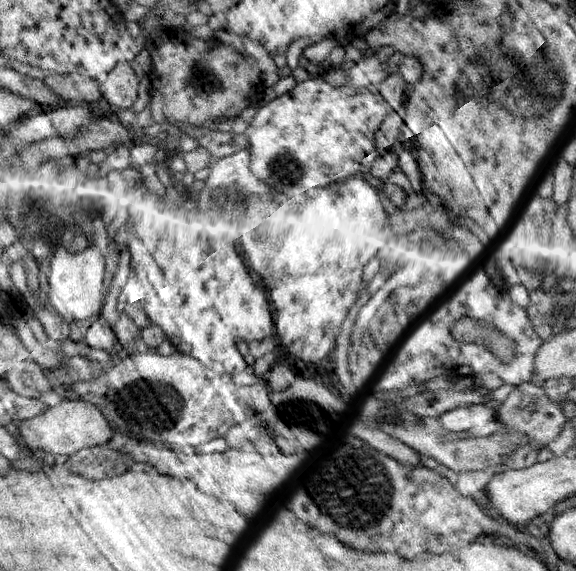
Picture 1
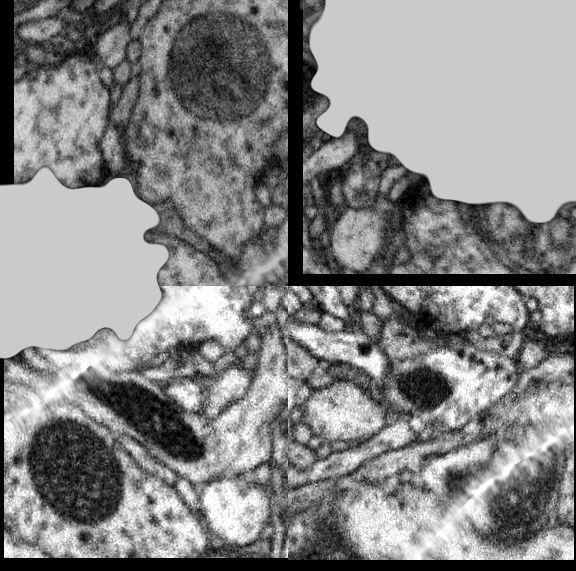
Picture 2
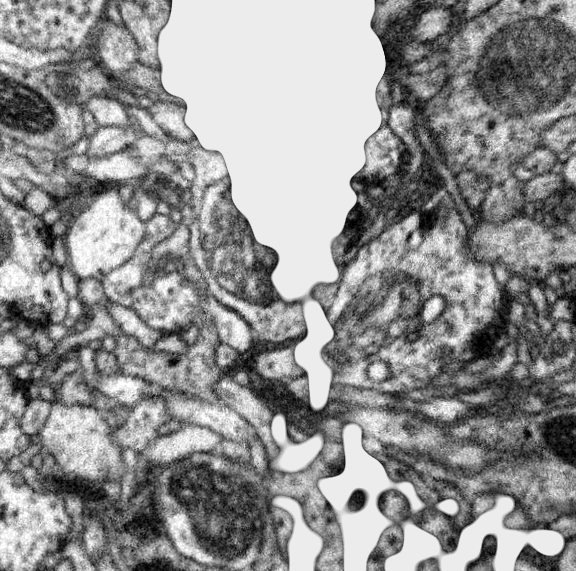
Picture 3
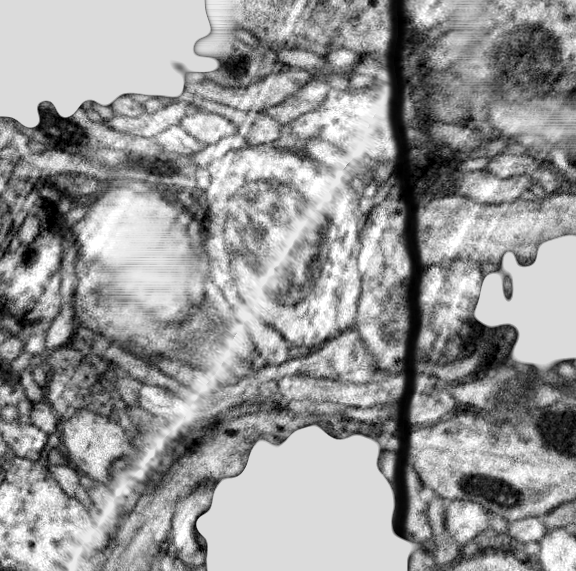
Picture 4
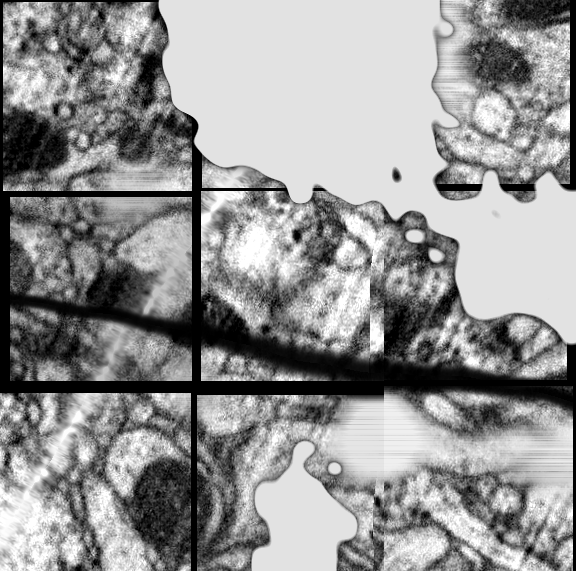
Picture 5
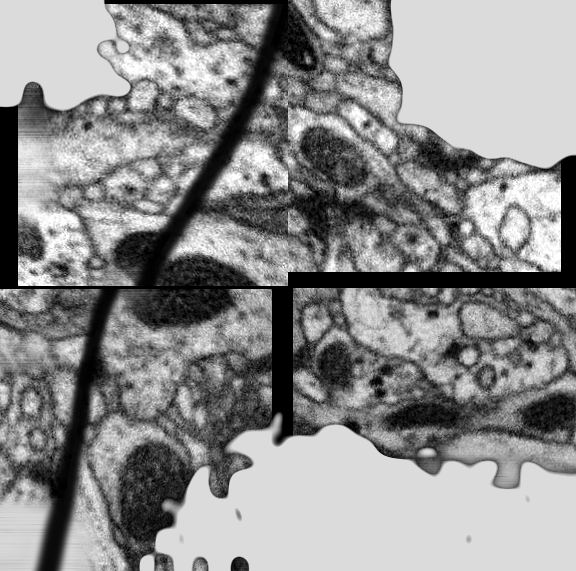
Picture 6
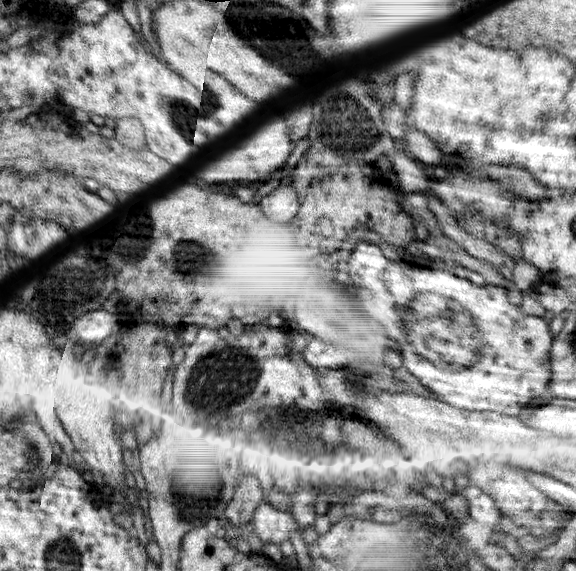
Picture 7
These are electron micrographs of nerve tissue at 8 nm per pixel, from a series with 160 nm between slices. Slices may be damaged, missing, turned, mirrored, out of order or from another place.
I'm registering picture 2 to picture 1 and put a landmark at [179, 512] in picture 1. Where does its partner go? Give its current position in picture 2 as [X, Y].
[428, 511]

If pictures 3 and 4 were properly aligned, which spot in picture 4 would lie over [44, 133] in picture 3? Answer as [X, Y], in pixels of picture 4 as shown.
[42, 132]

